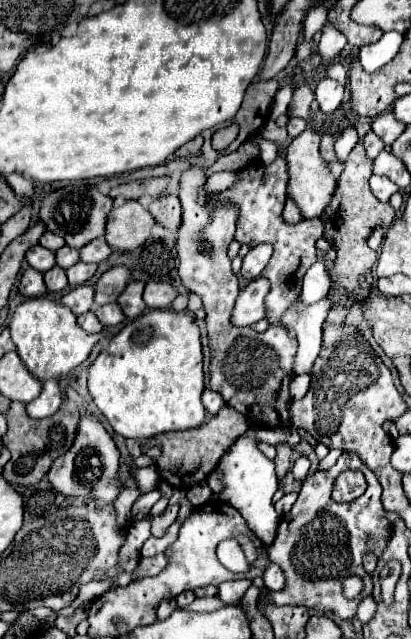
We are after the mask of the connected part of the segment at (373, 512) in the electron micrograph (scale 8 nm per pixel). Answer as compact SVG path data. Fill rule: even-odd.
M343 453L333 467L315 471L303 481L293 509L283 515L277 537L267 547L267 555L271 563L277 563L283 569L287 585L283 591L269 593L265 601L275 605L303 605L339 619L353 619L361 599L373 591L371 575L363 569L361 557L367 551L375 551L375 555L379 555L385 549L387 541L383 541L383 533L387 533L387 529L391 529L391 521L385 517L385 509L381 505L381 485L377 477L363 465L357 453ZM347 469L359 469L365 473L367 491L351 503L335 503L331 499L333 479ZM351 573L363 575L365 587L359 597L345 599L341 583L345 575Z

